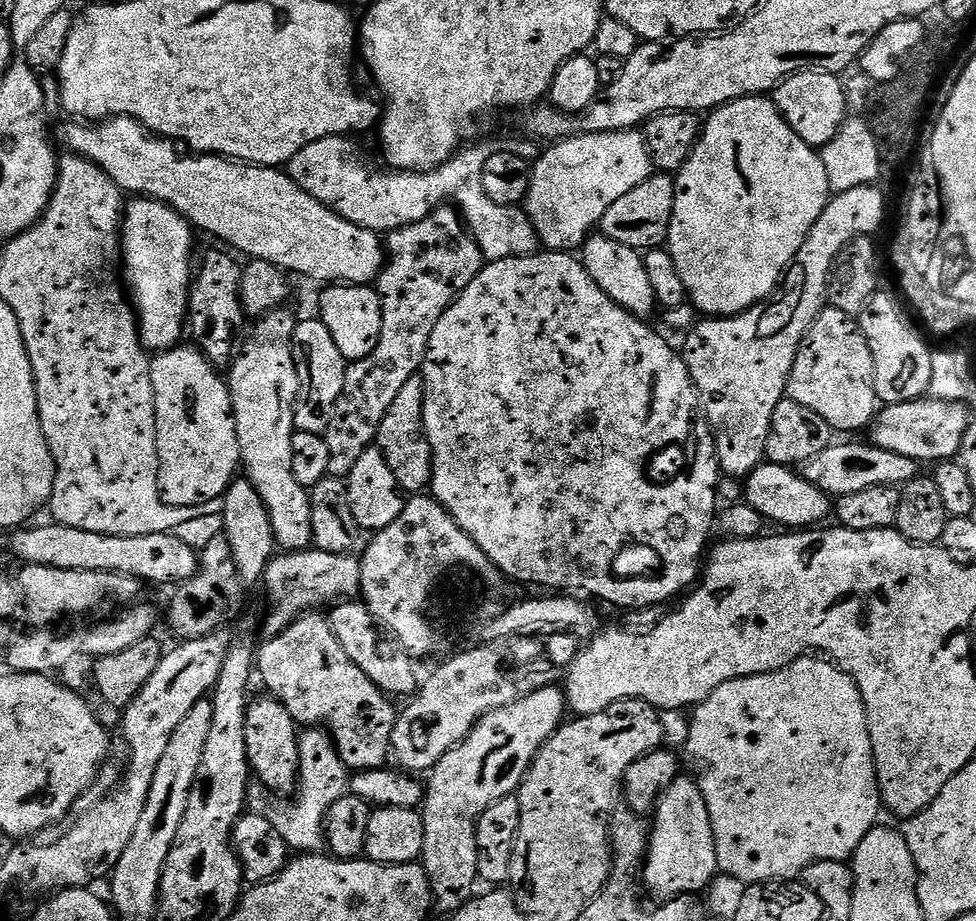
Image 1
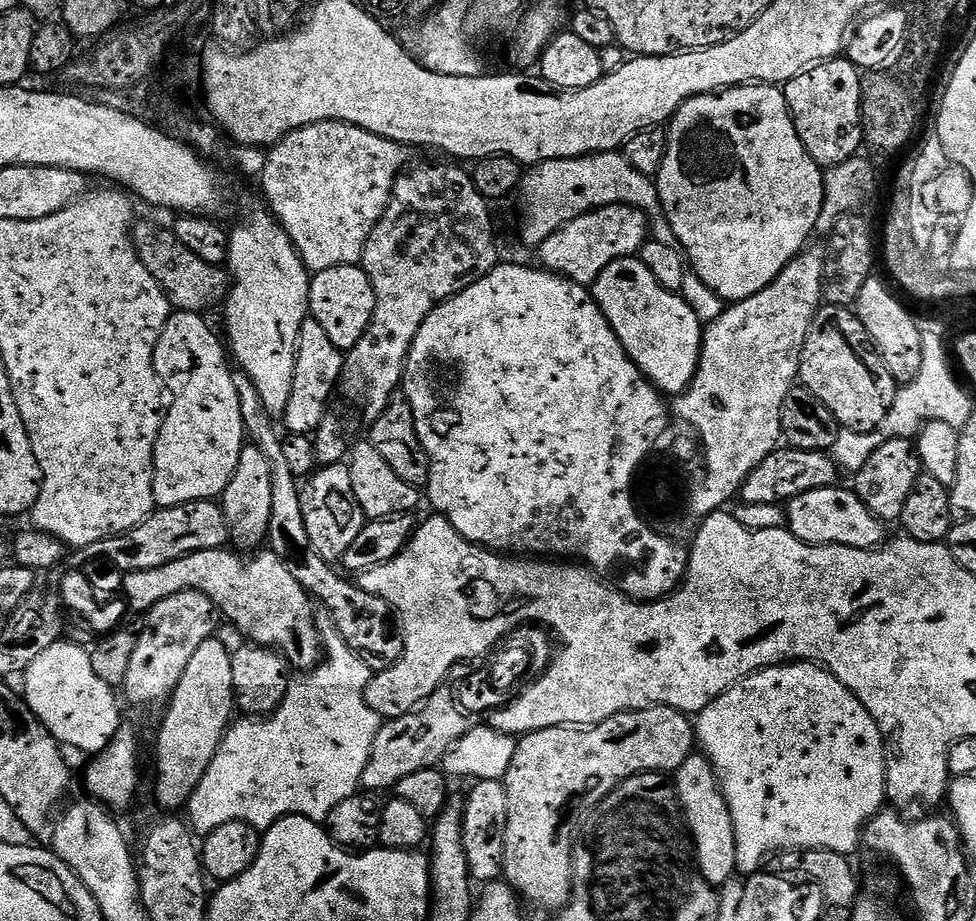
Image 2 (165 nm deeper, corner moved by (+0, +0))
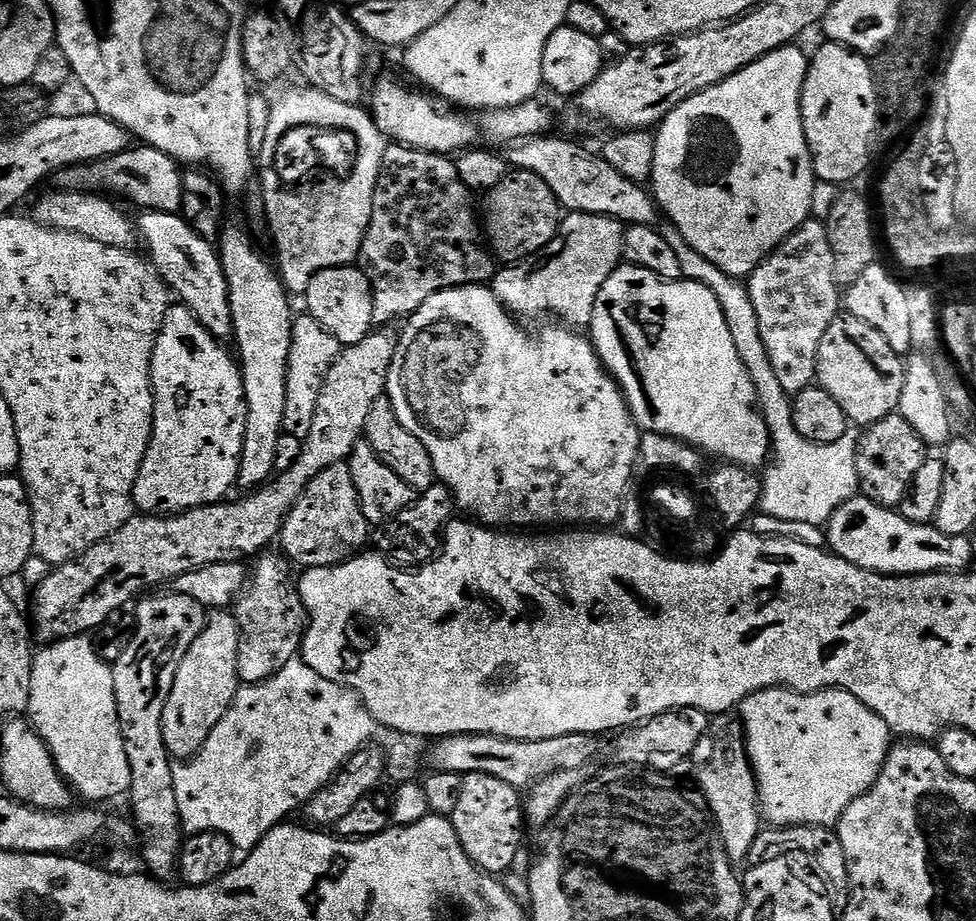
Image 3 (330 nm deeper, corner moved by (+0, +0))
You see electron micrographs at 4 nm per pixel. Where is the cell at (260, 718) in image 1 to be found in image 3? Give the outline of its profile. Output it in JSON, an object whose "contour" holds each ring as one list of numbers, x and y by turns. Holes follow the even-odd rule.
{"contour":[[268,550,255,557,256,565,251,565,247,585,234,605,240,627,238,678,241,685,261,684,274,678,274,674,302,652,306,613,297,577,292,577,294,565,287,556,274,553]]}

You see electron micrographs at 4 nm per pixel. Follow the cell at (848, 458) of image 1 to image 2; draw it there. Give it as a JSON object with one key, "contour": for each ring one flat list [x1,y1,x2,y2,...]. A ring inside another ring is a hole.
{"contour":[[780,446,775,452,762,458,762,462,754,466,754,470,750,470,750,478,746,478,746,482,740,487,739,499,750,506,759,506,761,502,783,505,810,490,833,487,837,483,836,472,838,473,838,465,828,452]]}

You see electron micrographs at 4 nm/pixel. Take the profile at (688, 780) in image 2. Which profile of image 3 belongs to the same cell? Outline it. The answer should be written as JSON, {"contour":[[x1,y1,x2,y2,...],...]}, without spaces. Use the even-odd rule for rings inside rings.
{"contour":[[720,714,715,717,714,724,720,728,728,728,712,744,712,753,708,761,700,768,700,784,698,791,706,798,716,829,724,843,726,854,734,862,747,861,750,846,754,846,754,838,762,830,760,815,760,787,756,784,756,776,752,772,752,763,748,760,748,750,744,747,742,725,735,715]]}

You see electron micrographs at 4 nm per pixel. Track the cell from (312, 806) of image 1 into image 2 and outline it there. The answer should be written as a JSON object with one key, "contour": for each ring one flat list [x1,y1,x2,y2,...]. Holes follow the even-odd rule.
{"contour":[[326,610,317,611,315,617,324,659,319,667,297,675,289,683,286,698,282,698,271,716,237,719,224,733,214,762,210,762,202,782,198,782,198,790,194,790,186,805,186,820,193,833,206,837,218,826,226,826,226,822,246,822,266,830,283,816,305,816,324,822,338,802,346,802,346,798,361,791,362,770,370,762,370,750,382,723,382,717,364,697,364,689,374,673,346,646]]}

